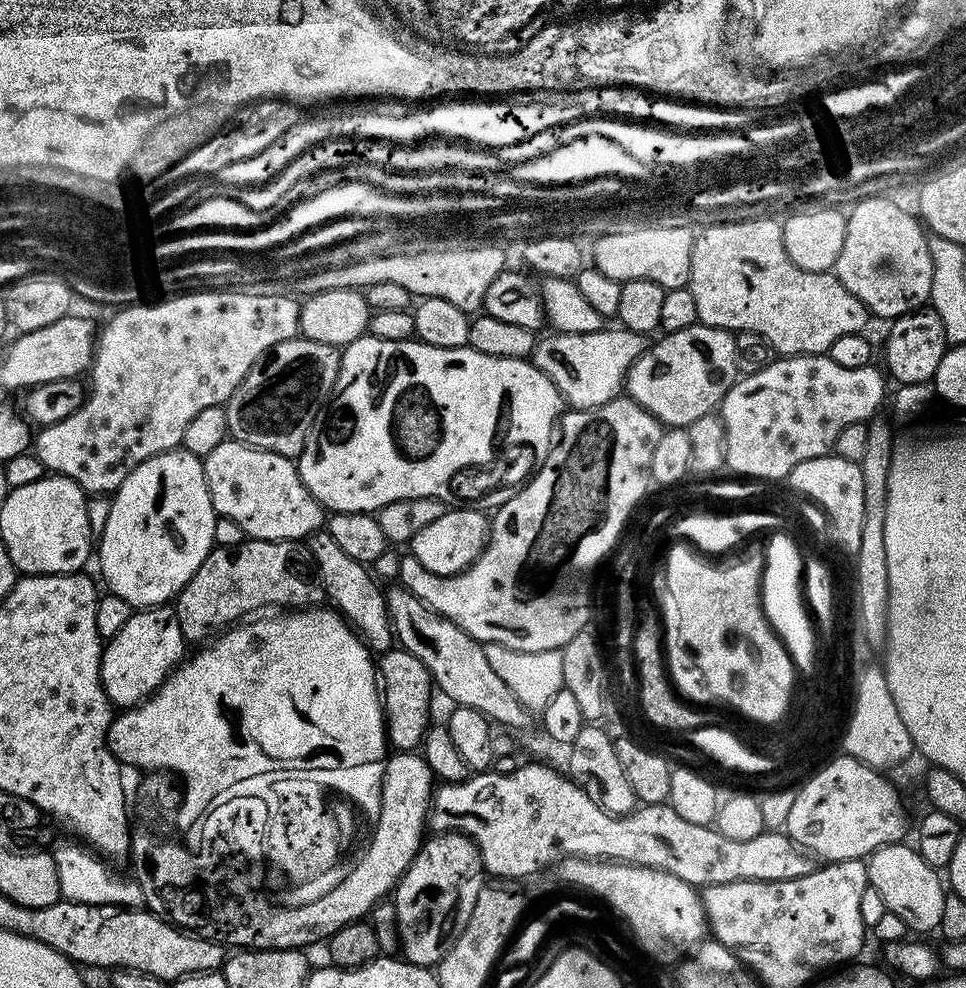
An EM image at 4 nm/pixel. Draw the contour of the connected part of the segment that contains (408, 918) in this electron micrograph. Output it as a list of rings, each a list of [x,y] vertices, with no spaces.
[[[451,830],[442,832],[441,836],[430,837],[421,846],[420,852],[418,848],[394,889],[399,947],[402,949],[403,959],[412,964],[439,965],[444,955],[454,946],[460,931],[466,926],[474,910],[474,902],[478,900],[478,894],[486,887],[486,880],[484,880],[486,871],[479,846],[471,837],[461,832]]]

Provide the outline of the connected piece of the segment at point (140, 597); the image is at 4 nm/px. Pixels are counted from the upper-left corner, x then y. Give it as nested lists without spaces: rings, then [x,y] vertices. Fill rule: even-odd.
[[[183,450],[163,452],[157,456],[150,457],[150,459],[146,461],[137,463],[131,471],[132,470],[133,472],[130,473],[129,476],[127,473],[127,475],[121,479],[120,487],[116,489],[114,495],[111,497],[110,514],[106,518],[105,530],[104,533],[98,537],[98,556],[100,552],[100,564],[104,567],[104,580],[108,583],[107,591],[111,593],[111,595],[125,600],[128,604],[132,605],[133,609],[143,610],[145,608],[167,605],[173,598],[179,597],[180,591],[183,588],[187,588],[193,583],[194,577],[199,573],[201,566],[204,564],[204,559],[206,559],[209,552],[213,551],[214,526],[216,525],[218,517],[212,505],[210,490],[206,486],[204,461],[201,457],[195,456],[194,453]]]

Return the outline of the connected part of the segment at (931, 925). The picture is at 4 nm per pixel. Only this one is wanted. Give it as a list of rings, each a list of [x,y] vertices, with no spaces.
[[[908,842],[884,844],[867,857],[866,863],[870,887],[878,890],[878,894],[882,894],[885,909],[901,918],[908,930],[913,933],[935,933],[939,929],[946,884],[941,873],[928,865],[920,851],[913,845],[911,848]]]

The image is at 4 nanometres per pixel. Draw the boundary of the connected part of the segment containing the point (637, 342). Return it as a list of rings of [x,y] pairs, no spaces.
[[[605,326],[598,332],[583,332],[582,334],[570,334],[561,332],[551,334],[543,340],[537,339],[534,349],[534,363],[546,374],[546,378],[552,383],[553,389],[561,392],[569,400],[571,407],[576,410],[585,408],[597,408],[606,402],[617,399],[625,387],[625,380],[635,360],[645,352],[646,336],[643,332],[631,332],[628,328],[619,326]]]

